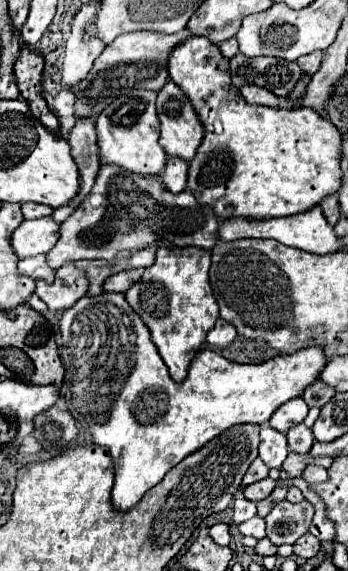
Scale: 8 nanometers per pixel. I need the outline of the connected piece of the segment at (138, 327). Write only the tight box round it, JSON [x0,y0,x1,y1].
[59,293,327,511]

